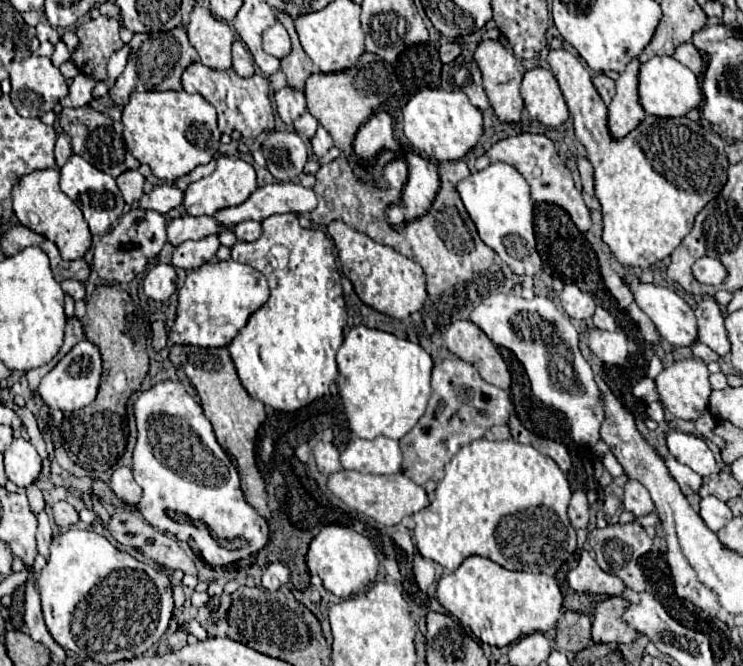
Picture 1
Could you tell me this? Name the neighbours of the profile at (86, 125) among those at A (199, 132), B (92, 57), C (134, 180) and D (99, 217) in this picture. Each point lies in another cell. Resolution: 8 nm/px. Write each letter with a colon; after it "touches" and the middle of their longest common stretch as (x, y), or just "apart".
A: touches (126, 144)
B: apart
C: touches (125, 171)
D: touches (94, 165)

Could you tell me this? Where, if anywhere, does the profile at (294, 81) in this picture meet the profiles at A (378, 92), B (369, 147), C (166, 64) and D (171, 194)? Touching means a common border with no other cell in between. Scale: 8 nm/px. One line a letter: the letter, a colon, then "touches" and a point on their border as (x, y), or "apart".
A: touches (306, 79)
B: apart
C: apart
D: apart

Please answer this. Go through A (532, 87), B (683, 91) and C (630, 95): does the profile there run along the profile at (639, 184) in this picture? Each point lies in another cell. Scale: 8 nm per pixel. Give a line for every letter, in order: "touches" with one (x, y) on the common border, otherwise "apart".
A: touches (560, 89)
B: touches (664, 117)
C: touches (610, 130)

